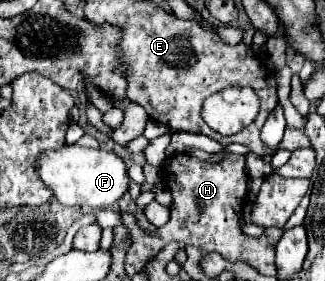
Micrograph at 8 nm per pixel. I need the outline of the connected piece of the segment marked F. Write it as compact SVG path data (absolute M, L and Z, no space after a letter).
M73 144L59 150L47 150L37 162L37 172L63 206L81 206L87 210L109 208L117 204L129 190L129 174L125 162L117 154L101 148L93 150Z

